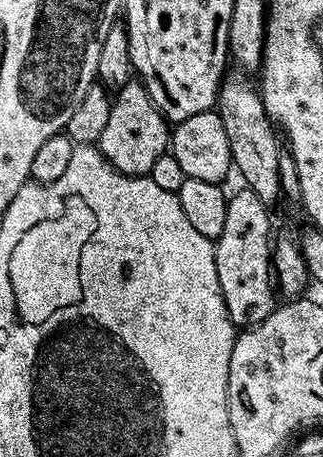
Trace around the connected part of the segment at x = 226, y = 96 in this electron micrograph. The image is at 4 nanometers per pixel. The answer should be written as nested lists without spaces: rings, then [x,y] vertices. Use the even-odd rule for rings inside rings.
[[[241,68],[231,69],[222,79],[216,109],[220,120],[224,120],[224,132],[228,132],[228,148],[232,152],[233,169],[246,181],[243,183],[248,189],[256,192],[260,201],[273,204],[278,194],[280,196],[283,193],[278,165],[284,155],[284,146],[280,141],[276,123],[268,116],[262,95],[255,83],[253,86],[250,82],[250,78],[251,75]]]

